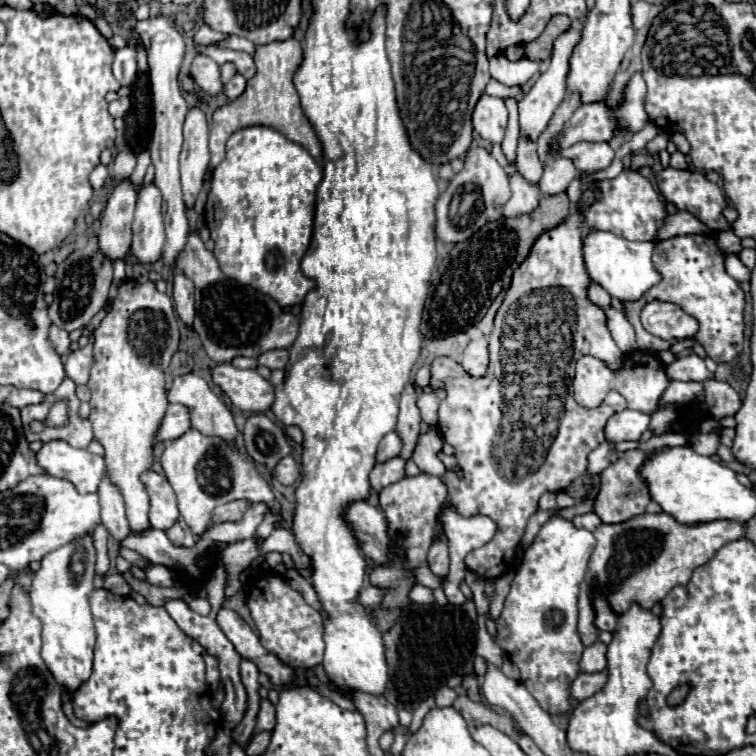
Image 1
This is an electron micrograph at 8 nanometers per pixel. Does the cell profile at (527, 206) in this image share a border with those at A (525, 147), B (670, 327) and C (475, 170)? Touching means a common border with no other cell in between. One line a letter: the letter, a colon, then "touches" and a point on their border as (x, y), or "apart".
A: touches (526, 178)
B: apart
C: touches (508, 198)

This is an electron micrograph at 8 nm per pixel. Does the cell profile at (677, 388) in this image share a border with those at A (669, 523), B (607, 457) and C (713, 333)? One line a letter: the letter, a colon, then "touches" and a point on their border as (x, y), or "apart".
A: apart
B: apart
C: apart

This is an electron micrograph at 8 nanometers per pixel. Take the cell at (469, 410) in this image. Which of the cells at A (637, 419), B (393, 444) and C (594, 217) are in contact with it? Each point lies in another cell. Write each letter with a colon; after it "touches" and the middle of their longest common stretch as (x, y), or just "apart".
A: touches (609, 418)
B: apart
C: touches (585, 221)

